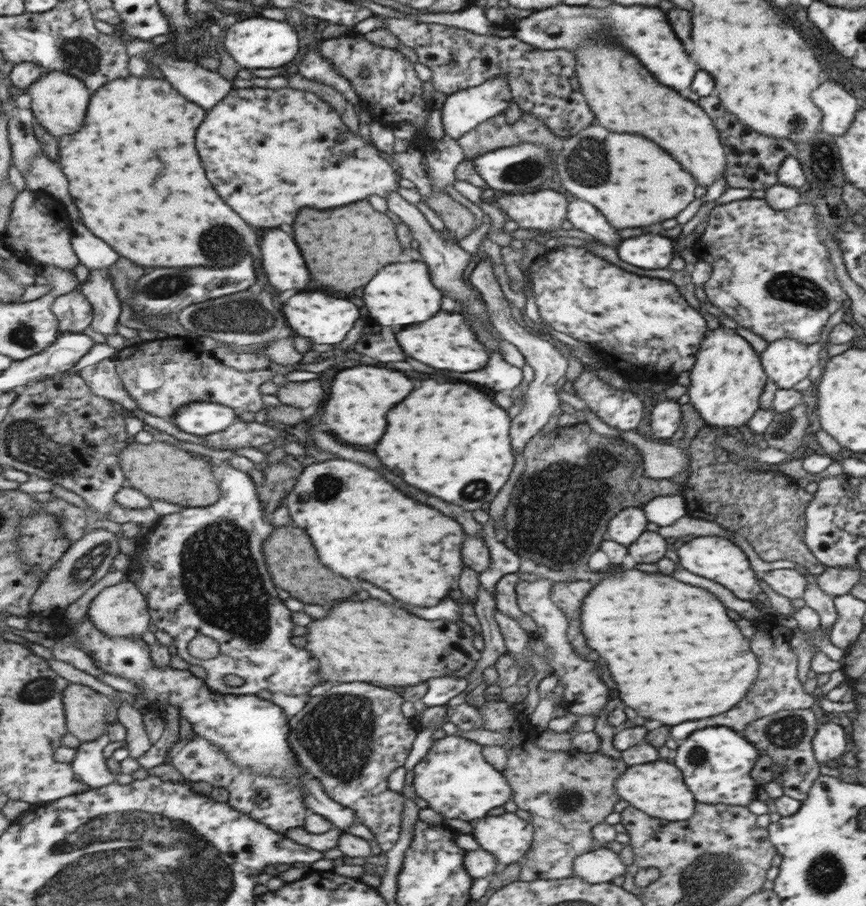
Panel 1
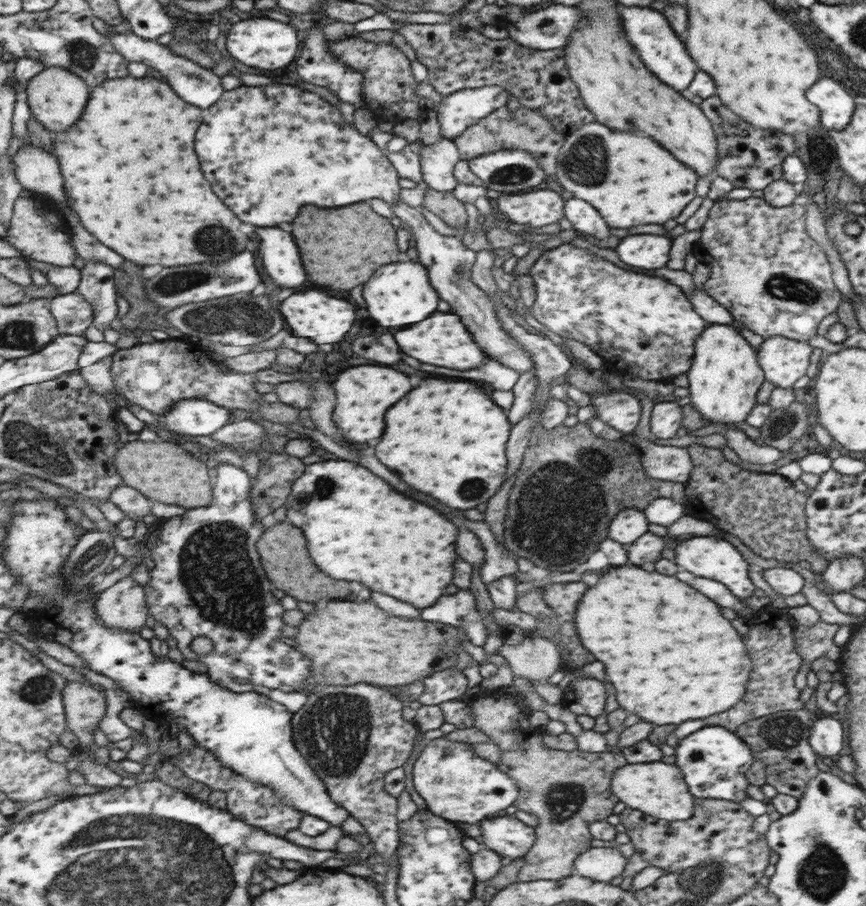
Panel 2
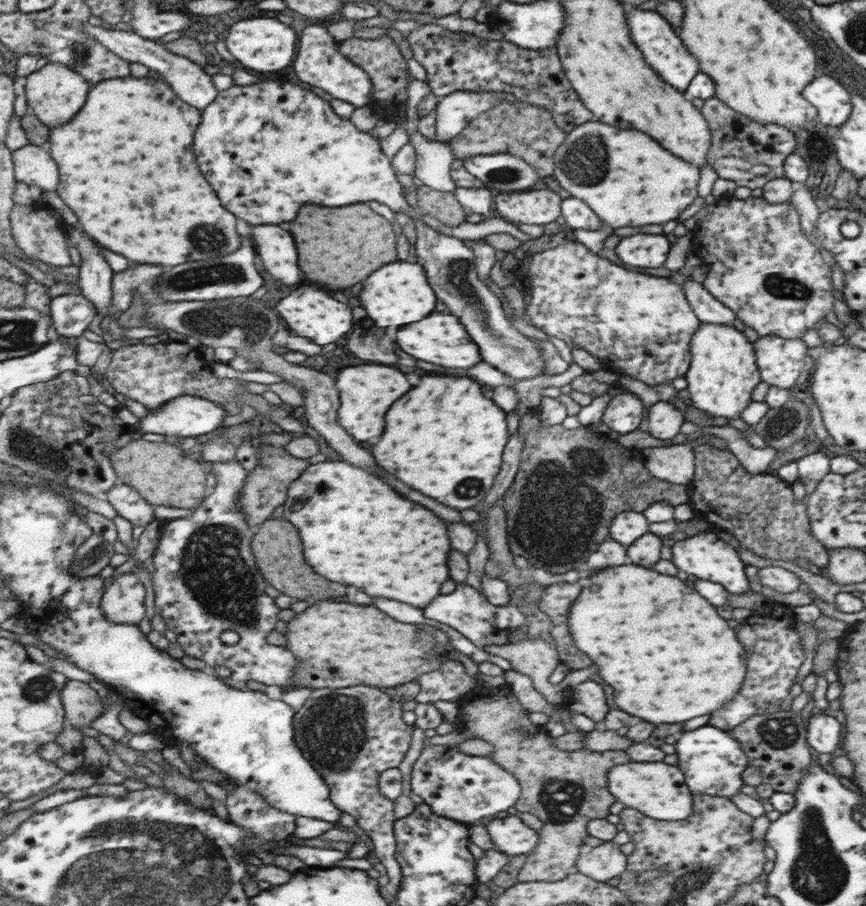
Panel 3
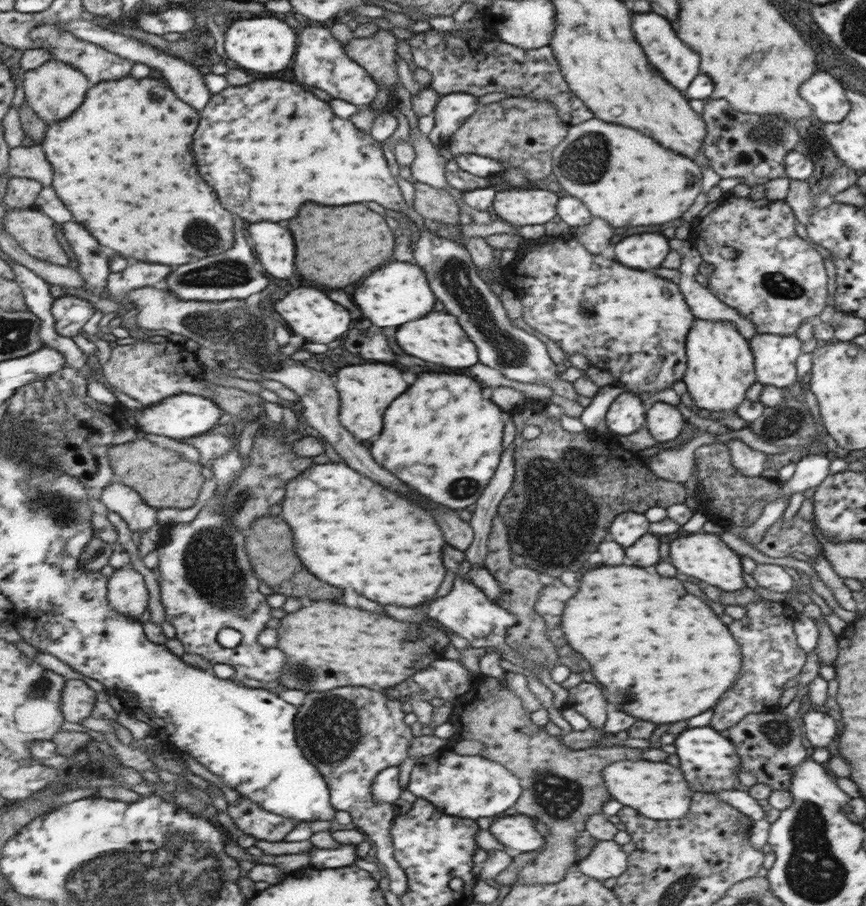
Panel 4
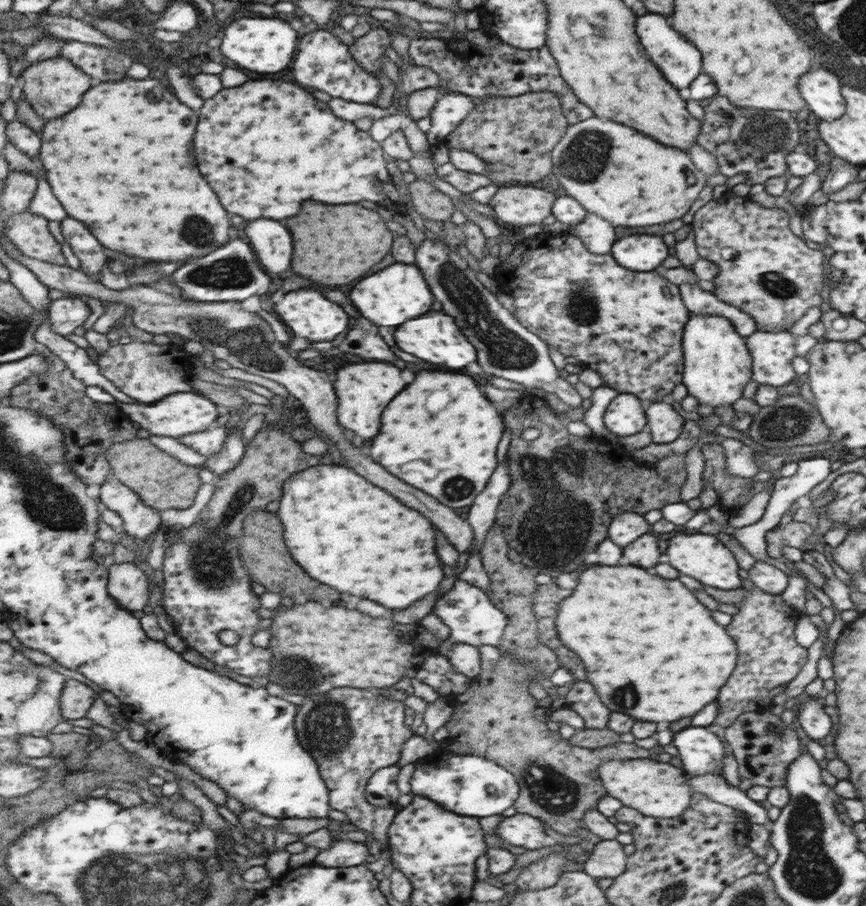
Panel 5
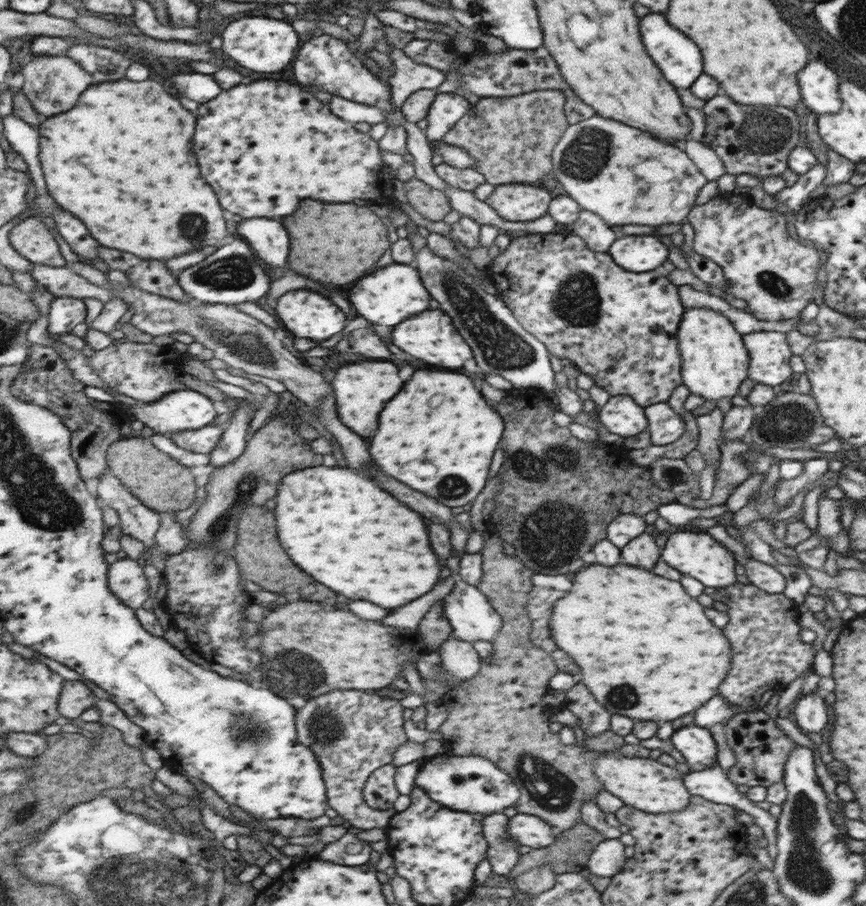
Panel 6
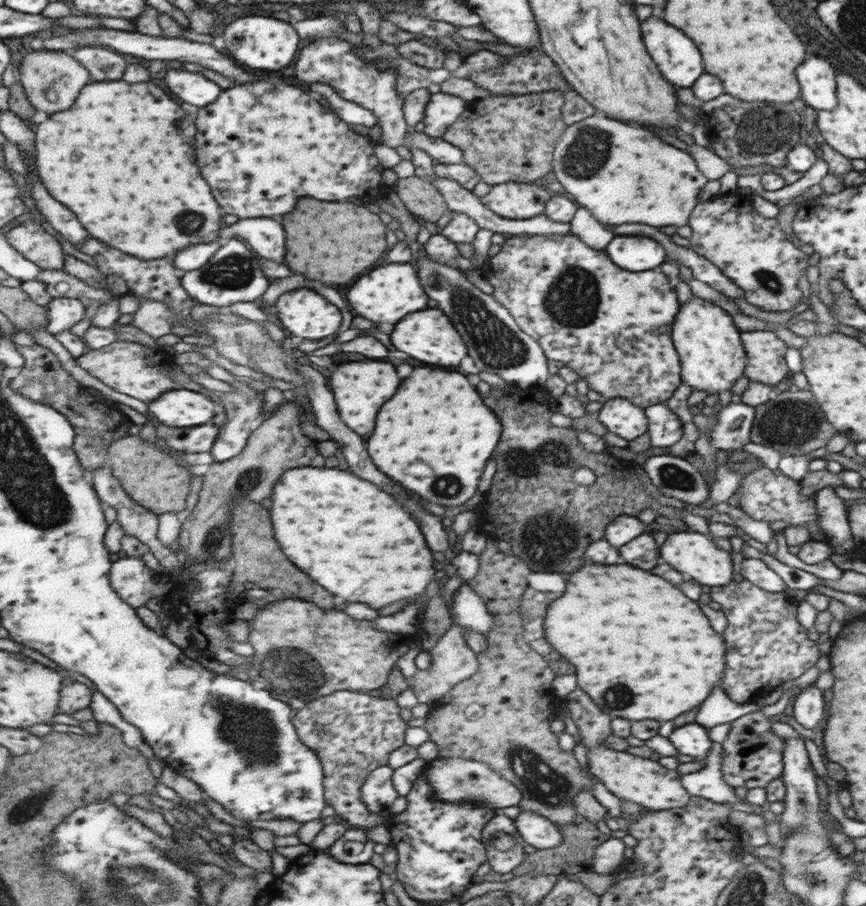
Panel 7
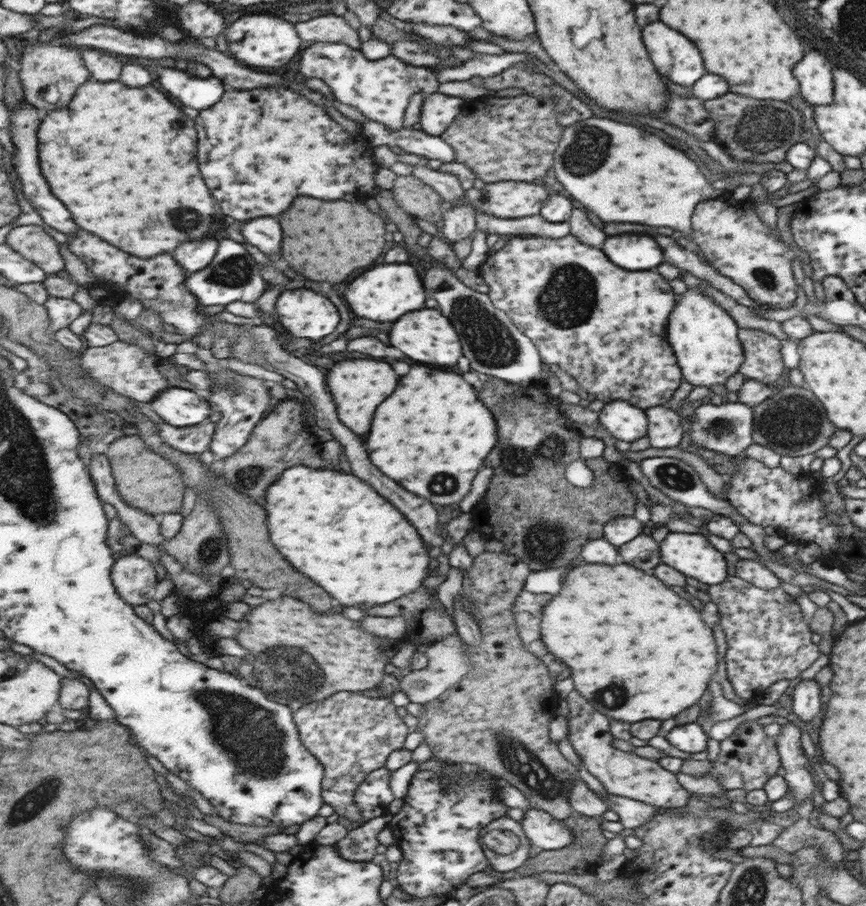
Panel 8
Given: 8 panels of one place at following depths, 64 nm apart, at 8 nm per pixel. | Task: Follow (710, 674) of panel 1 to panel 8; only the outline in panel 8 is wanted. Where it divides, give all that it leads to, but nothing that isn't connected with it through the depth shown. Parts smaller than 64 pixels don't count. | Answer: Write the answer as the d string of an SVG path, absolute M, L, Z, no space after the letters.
M585 564L569 570L561 582L561 590L545 604L540 632L545 646L549 646L549 654L573 670L574 690L585 694L589 702L593 700L593 706L597 706L601 714L609 714L609 718L621 722L673 718L697 702L717 664L713 634L701 624L697 610L667 590L657 578L625 564Z

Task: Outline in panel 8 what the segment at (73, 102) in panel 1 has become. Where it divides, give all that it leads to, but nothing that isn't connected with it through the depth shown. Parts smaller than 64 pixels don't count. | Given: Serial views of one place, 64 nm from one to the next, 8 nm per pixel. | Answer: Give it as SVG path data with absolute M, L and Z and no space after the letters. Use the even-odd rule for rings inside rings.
M42 38L42 43L41 46L33 46L33 45L29 45L25 47L25 50L23 52L23 55L21 56L21 70L19 72L20 74L20 79L22 80L22 85L24 86L24 93L26 96L26 100L29 103L32 103L33 106L35 106L35 108L39 109L41 107L47 108L47 110L49 110L49 112L51 112L51 110L57 110L57 108L63 108L63 106L67 106L67 104L69 104L69 102L71 102L71 100L73 100L73 96L75 96L75 92L77 92L77 88L79 88L79 86L81 86L81 84L85 84L85 82L87 82L87 80L89 80L89 78L91 78L91 72L89 72L89 70L87 70L87 68L85 68L85 62L83 62L83 58L81 58L81 49L80 48L75 48L75 47L71 47L71 46L57 46L56 44L51 44L52 39L50 41L44 41L44 39ZM49 96L57 96L57 98L59 98L59 100L51 100L51 98L49 98ZM47 100L51 100L51 102L55 102L55 104L57 104L57 106L55 106L55 108L49 108L49 106L45 106L45 104L49 104L49 102L47 102Z

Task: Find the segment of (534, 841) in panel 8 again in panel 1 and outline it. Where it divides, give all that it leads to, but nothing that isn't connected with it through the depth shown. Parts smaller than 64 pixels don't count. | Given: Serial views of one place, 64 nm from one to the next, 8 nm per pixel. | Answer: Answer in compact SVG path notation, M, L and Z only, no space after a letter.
M503 813L496 816L485 815L483 818L476 818L475 820L467 820L473 827L473 838L475 842L493 854L496 858L499 868L507 866L511 863L519 863L524 856L527 855L528 850L532 846L533 827L530 822L519 819L514 813Z

